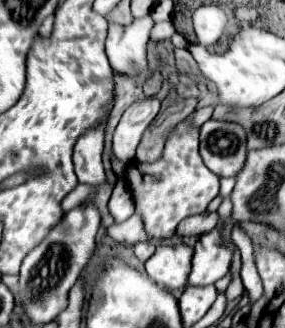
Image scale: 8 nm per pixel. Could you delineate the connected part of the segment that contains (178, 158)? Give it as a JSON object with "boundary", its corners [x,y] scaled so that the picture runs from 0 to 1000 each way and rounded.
{"boundary":[[[649,375],[593,418],[558,497],[453,497],[446,552],[481,643],[502,655],[523,716],[593,729],[628,674],[726,643],[726,625],[768,595],[768,540],[733,521],[698,473],[698,399],[663,399]]]}

